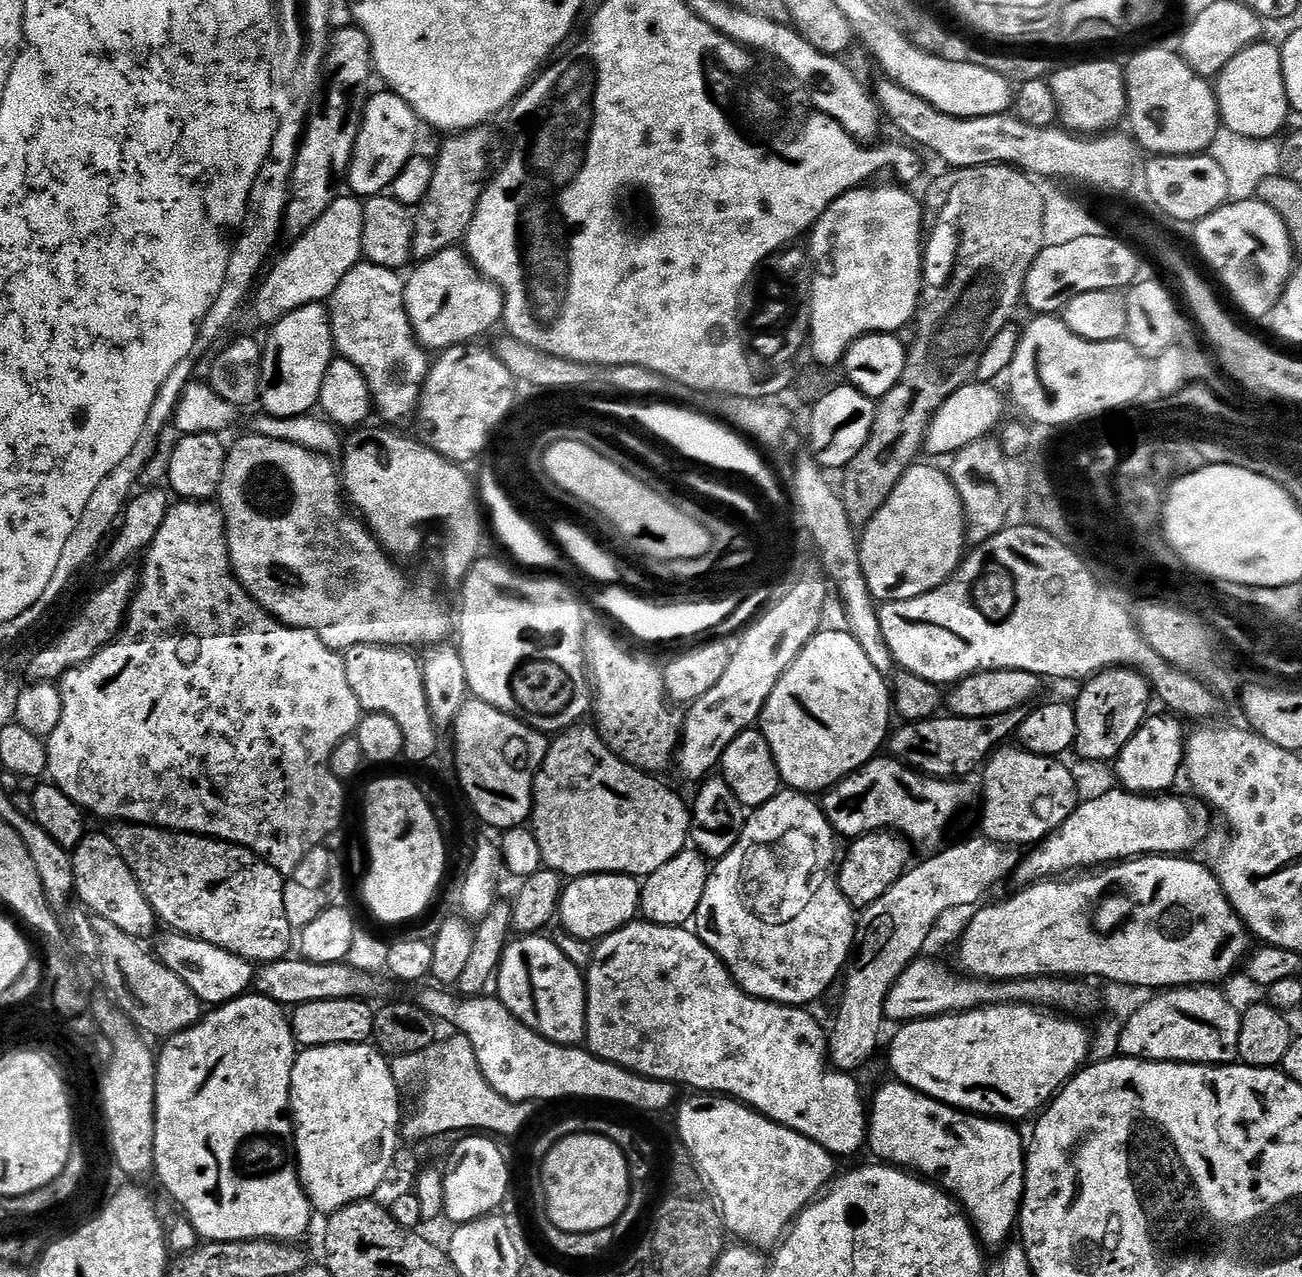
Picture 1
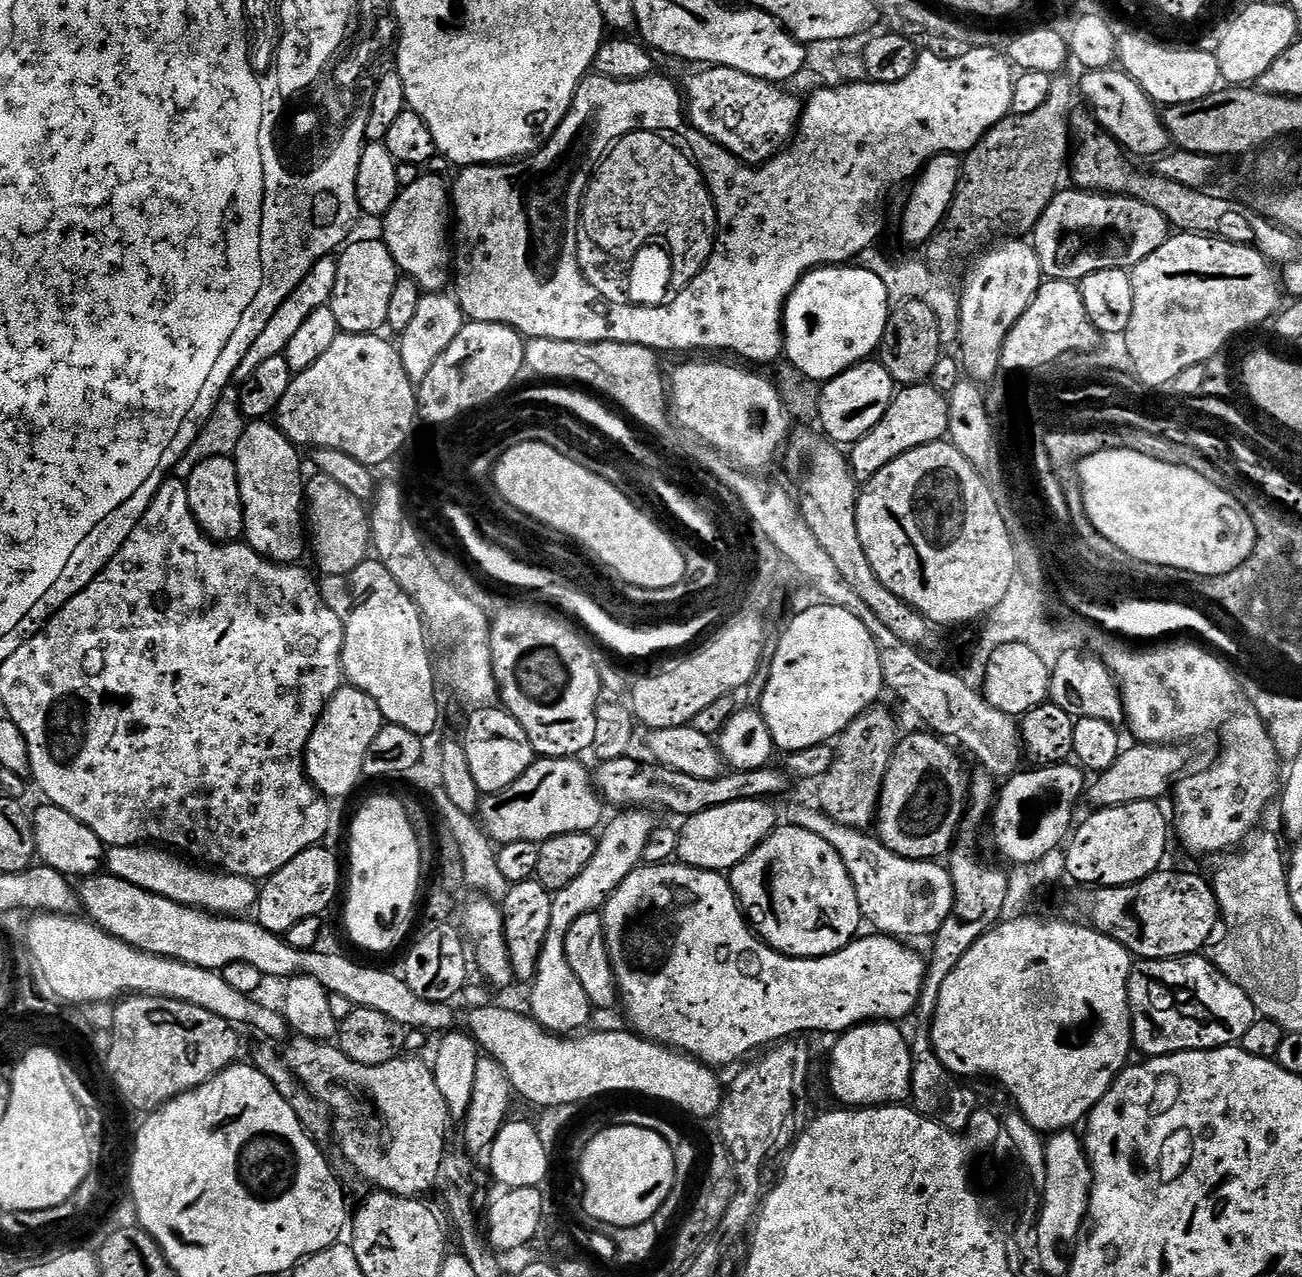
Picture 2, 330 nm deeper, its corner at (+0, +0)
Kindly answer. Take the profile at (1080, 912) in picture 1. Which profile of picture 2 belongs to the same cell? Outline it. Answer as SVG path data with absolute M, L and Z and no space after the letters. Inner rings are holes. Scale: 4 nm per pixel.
M667 862L662 864L647 864L635 868L633 872L629 874L626 878L626 882L622 882L622 886L618 886L618 890L614 890L608 895L608 900L604 903L602 909L602 917L604 916L604 948L608 951L608 956L606 956L606 963L612 967L612 973L616 979L616 986L618 989L619 999L622 1001L622 1008L628 1011L628 1020L631 1027L634 1029L636 1035L644 1037L646 1040L652 1040L655 1044L662 1044L666 1048L671 1048L675 1051L684 1053L685 1056L692 1057L693 1060L700 1061L701 1064L707 1064L709 1068L713 1070L721 1070L727 1064L732 1064L735 1060L740 1060L743 1056L751 1057L752 1051L755 1048L763 1049L765 1046L775 1045L781 1040L786 1040L795 1037L797 1034L804 1034L800 1032L836 1032L835 1034L843 1034L848 1032L851 1028L856 1028L859 1024L867 1024L869 1022L900 1022L903 1016L911 1017L916 1011L916 1006L919 1002L919 996L922 994L923 982L926 969L925 957L919 956L912 948L907 948L909 946L907 943L901 942L899 939L893 939L890 936L879 935L879 934L869 934L870 936L861 935L859 938L852 941L851 944L846 945L842 950L838 950L834 954L829 956L816 956L812 960L807 960L801 956L783 956L781 952L776 952L771 948L769 944L764 943L759 936L756 935L755 931L750 927L743 908L740 906L740 901L737 900L734 890L732 889L732 881L723 872L700 872L697 868L691 868L685 864L679 862Z

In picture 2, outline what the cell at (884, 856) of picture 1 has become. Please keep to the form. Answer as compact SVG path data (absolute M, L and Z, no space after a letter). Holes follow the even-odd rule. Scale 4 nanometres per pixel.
M928 730L920 731L924 732L912 732L905 740L903 737L897 743L896 753L892 756L890 766L886 770L886 778L882 782L880 804L876 808L874 832L884 843L886 850L890 850L902 858L936 860L951 849L959 833L968 807L970 768L964 765L963 758L965 759L965 757L947 739Z

